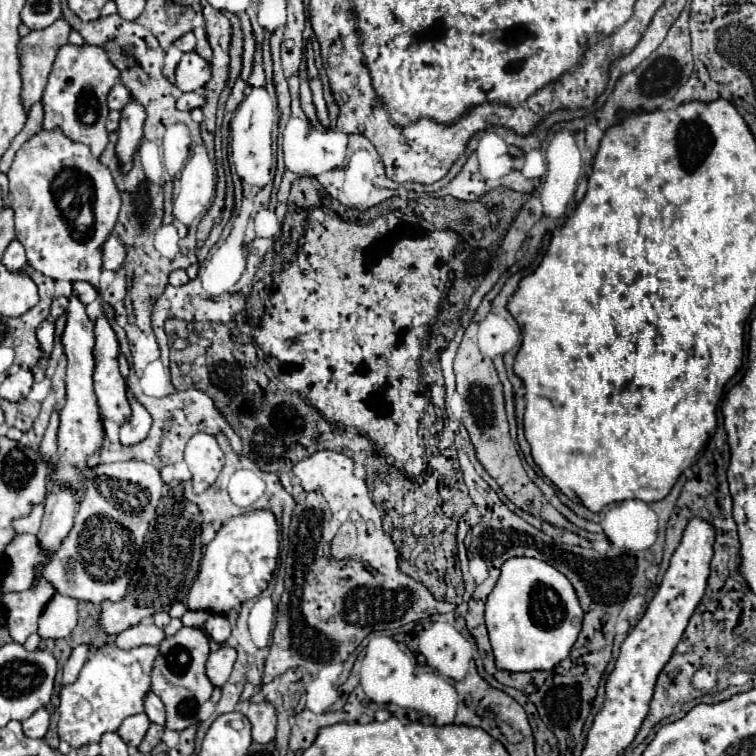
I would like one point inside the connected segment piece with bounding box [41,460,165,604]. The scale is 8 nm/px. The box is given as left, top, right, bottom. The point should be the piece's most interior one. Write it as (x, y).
(101, 552)

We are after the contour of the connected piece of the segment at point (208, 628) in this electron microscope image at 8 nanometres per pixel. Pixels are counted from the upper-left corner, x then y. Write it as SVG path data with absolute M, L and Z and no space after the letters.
M209 616L205 622L203 632L217 644L225 644L227 638L231 636L231 626L225 616Z

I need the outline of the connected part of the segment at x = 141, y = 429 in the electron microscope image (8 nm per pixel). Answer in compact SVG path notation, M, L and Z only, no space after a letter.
M129 390L129 400L131 400L131 408L133 408L133 420L129 424L125 424L125 428L121 428L121 432L119 432L119 440L123 446L139 444L141 440L147 438L149 428L151 428L149 412L141 404L137 404L131 390Z

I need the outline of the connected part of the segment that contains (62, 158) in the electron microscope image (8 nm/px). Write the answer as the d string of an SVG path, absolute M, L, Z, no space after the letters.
M41 128L19 148L7 176L7 206L15 210L17 240L27 252L27 262L53 280L83 280L99 288L101 246L111 234L121 208L121 192L109 168L85 144L69 140L61 128Z

